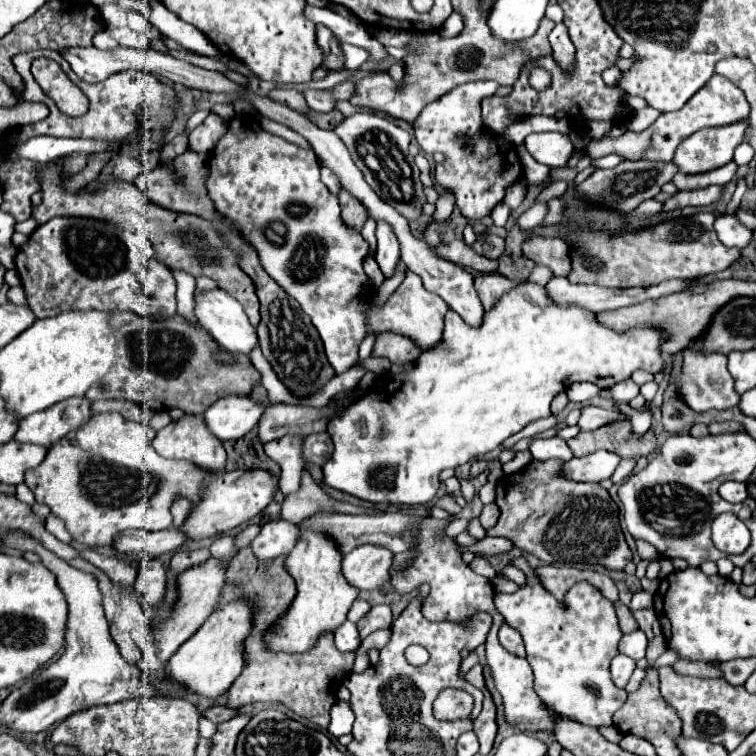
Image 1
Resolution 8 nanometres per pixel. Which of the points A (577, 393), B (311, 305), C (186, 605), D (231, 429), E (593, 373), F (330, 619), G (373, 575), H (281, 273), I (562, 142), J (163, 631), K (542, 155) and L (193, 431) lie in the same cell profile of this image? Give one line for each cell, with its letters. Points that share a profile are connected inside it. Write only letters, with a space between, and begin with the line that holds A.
A
B H
C J
D
E
F
G
I K
L

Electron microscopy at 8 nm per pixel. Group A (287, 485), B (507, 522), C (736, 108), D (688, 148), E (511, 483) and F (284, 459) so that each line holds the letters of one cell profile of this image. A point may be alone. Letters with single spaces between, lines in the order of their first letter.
A F
B E
C
D

